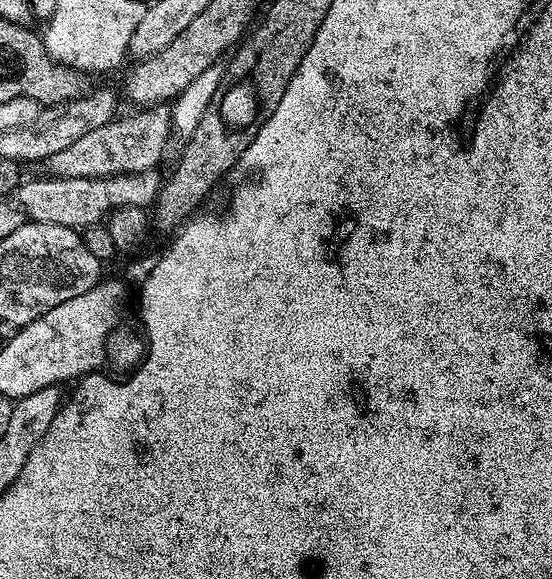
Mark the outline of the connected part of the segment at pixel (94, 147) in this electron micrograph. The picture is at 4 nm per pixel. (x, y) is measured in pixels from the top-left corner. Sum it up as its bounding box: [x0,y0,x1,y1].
[49,105,173,178]

